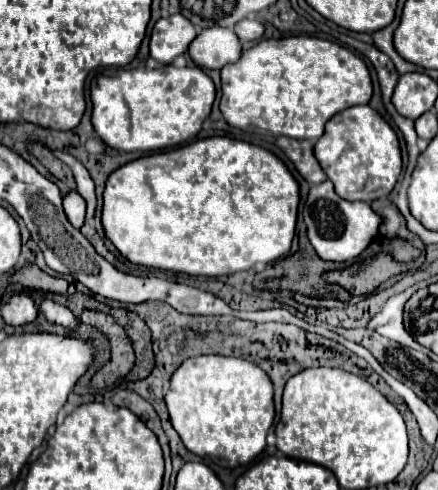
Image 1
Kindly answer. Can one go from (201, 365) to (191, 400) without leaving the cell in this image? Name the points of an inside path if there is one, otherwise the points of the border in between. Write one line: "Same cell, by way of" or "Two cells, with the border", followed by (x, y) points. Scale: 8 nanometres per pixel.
Same cell, by way of (186, 381)

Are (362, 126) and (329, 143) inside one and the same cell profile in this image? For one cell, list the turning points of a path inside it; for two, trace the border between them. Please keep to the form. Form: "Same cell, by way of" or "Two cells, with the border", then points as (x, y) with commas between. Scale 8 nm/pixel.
Same cell, by way of (343, 128)

